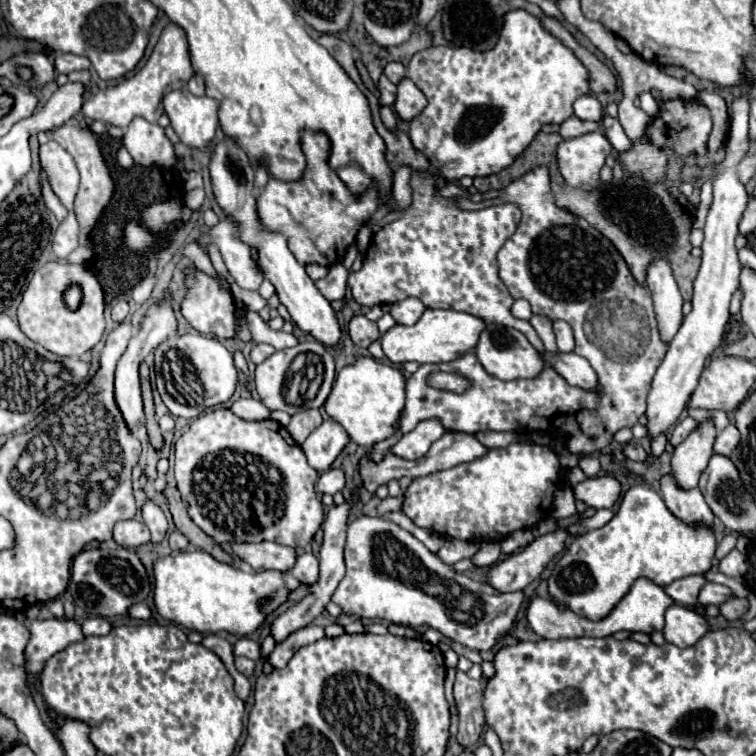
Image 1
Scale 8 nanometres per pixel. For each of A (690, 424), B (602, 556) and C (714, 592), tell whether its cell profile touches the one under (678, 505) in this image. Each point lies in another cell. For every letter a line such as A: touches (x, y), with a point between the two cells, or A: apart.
A: apart
B: touches (679, 518)
C: apart

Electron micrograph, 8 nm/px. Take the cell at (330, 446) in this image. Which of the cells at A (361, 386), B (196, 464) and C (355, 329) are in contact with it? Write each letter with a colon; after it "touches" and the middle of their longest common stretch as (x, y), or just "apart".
A: touches (341, 426)
B: touches (307, 460)
C: apart

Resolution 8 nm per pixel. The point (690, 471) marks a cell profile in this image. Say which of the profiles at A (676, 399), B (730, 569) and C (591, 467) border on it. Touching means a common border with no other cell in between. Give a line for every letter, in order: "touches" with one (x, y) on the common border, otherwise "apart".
A: apart
B: apart
C: apart

